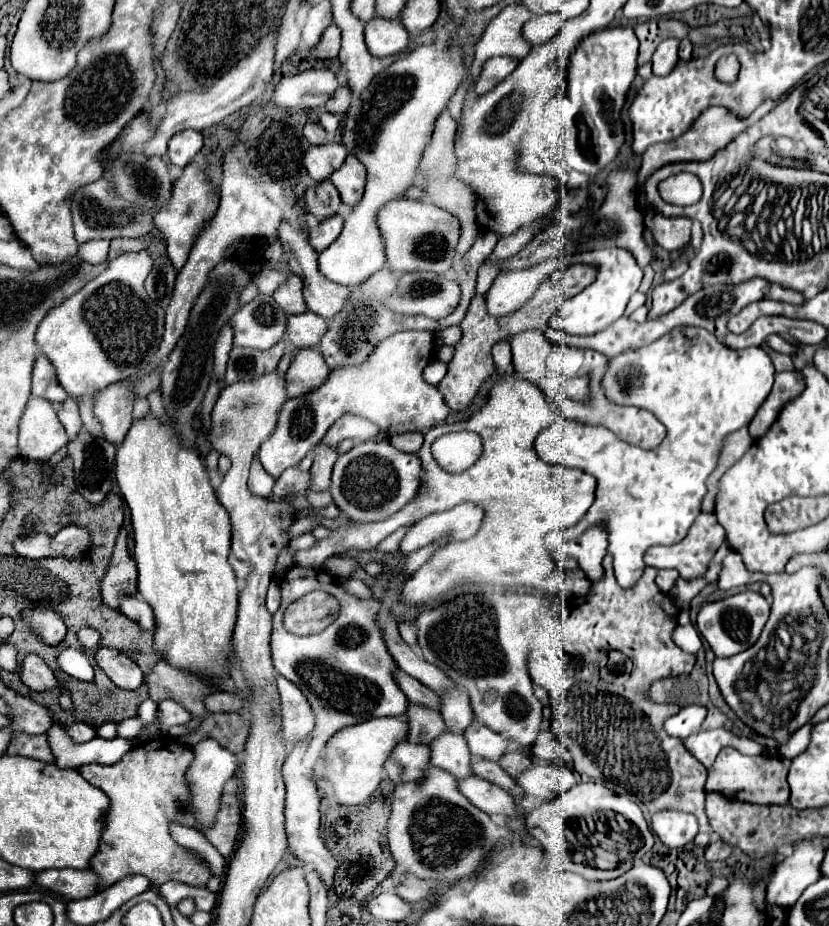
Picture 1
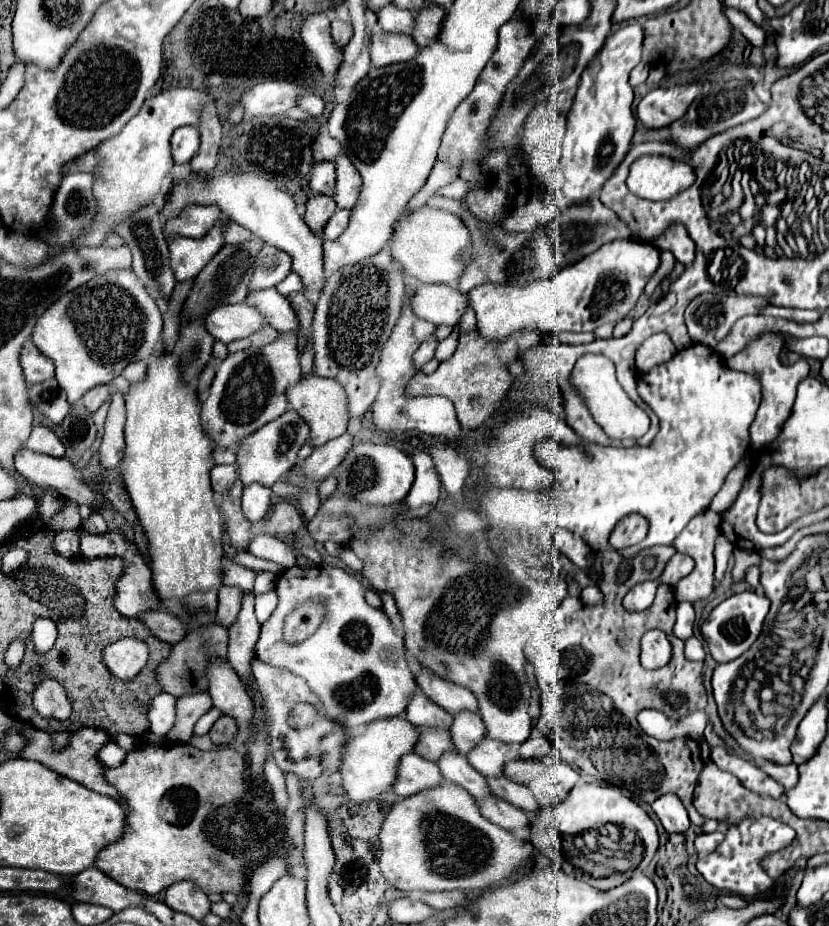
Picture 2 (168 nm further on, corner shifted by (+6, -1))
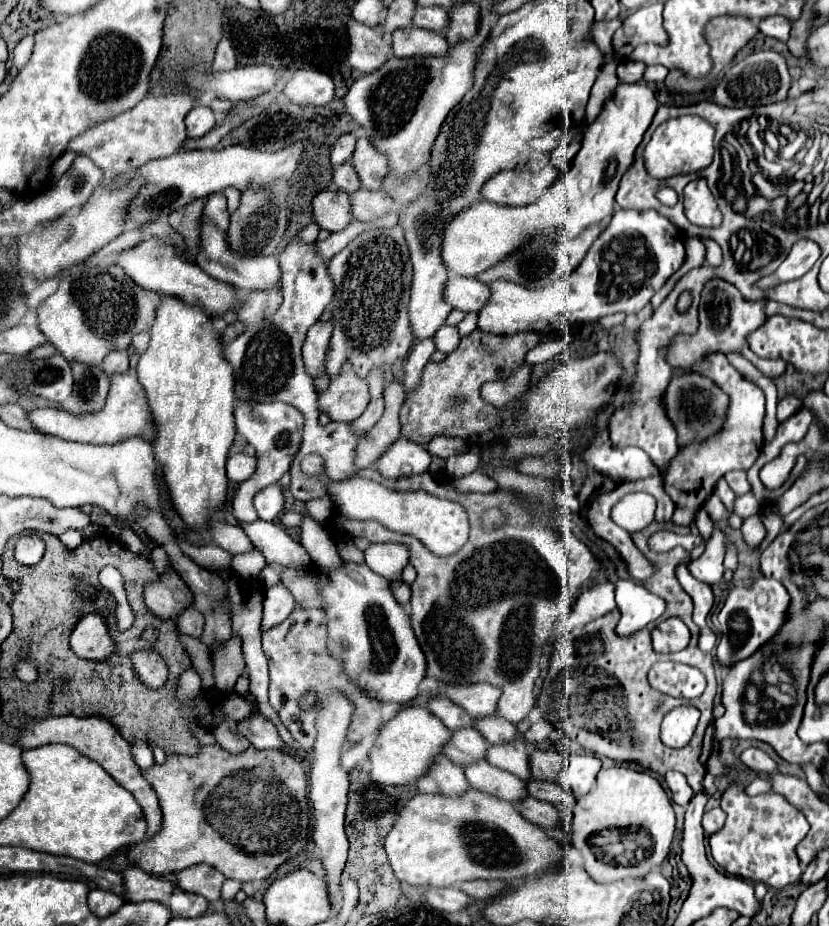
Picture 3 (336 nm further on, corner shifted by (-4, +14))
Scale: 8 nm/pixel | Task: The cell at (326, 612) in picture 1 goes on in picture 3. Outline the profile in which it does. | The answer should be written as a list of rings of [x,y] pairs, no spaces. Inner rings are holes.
[[[294,610],[284,622],[276,628],[262,632],[262,648],[268,656],[270,668],[270,706],[278,712],[282,724],[298,742],[300,750],[312,752],[316,742],[316,710],[304,712],[298,706],[298,698],[306,692],[316,692],[320,696],[328,696],[328,692],[344,692],[352,696],[356,704],[356,712],[352,716],[352,724],[348,728],[348,744],[362,742],[366,736],[378,732],[382,724],[382,702],[368,698],[356,684],[352,684],[340,664],[326,650],[326,614],[324,610]]]

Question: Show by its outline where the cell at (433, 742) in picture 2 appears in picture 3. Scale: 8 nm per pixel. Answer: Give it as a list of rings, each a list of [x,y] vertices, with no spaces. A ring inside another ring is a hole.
[[[458,728],[452,732],[452,738],[448,740],[448,746],[442,748],[446,756],[450,756],[452,762],[466,766],[476,760],[484,760],[488,742],[480,736],[478,730],[474,728]]]

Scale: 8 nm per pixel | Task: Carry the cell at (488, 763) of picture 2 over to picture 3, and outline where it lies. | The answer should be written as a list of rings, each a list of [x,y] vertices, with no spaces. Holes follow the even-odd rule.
[[[522,720],[518,726],[518,738],[512,742],[504,742],[498,746],[488,746],[486,750],[486,760],[498,768],[504,768],[506,772],[530,780],[530,770],[528,770],[528,752],[526,752],[526,742],[524,742],[524,732],[530,728],[528,720]]]

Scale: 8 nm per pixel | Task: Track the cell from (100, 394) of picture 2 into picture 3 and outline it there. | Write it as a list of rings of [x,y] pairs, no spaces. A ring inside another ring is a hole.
[[[116,350],[110,352],[104,362],[102,362],[104,372],[108,372],[108,376],[116,374],[116,372],[126,372],[128,370],[128,352],[126,350]]]

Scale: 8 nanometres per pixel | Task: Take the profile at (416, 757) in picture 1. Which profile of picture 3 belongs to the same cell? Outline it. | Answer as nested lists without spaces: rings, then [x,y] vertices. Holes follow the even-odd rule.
[[[438,754],[432,768],[416,782],[416,788],[426,794],[460,794],[468,788],[468,780],[462,766],[454,764],[444,754]]]

